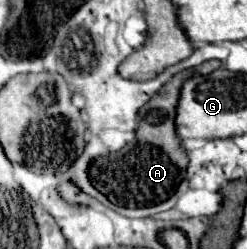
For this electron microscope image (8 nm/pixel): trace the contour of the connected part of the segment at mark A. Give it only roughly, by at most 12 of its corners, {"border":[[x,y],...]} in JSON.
{"border":[[191,70],[139,110],[137,146],[97,156],[91,184],[117,206],[167,200],[187,154],[175,104]]}

